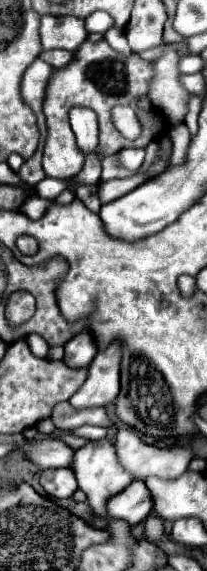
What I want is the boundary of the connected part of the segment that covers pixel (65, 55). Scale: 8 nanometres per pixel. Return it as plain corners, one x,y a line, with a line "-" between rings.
42,51
40,57
42,57
48,65
52,65
54,69
64,69
64,67
72,61
74,55
72,55
70,51

